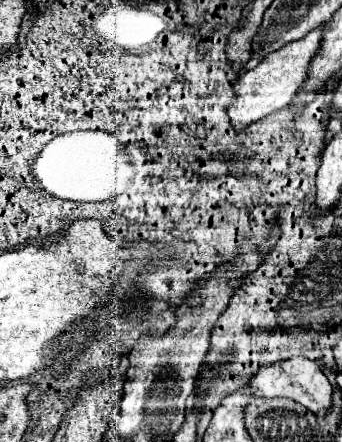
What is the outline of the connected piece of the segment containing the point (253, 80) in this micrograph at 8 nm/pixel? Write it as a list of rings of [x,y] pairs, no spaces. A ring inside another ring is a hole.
[[[314,29],[304,39],[294,41],[292,45],[286,45],[284,49],[272,53],[272,57],[262,59],[258,67],[254,67],[252,71],[244,71],[238,77],[238,81],[234,85],[236,101],[228,107],[230,125],[236,133],[244,131],[250,123],[264,119],[266,115],[286,107],[292,101],[292,97],[296,95],[296,89],[300,89],[300,85],[304,83],[310,59],[316,53],[316,49],[320,47],[320,41],[322,41],[322,29]]]

